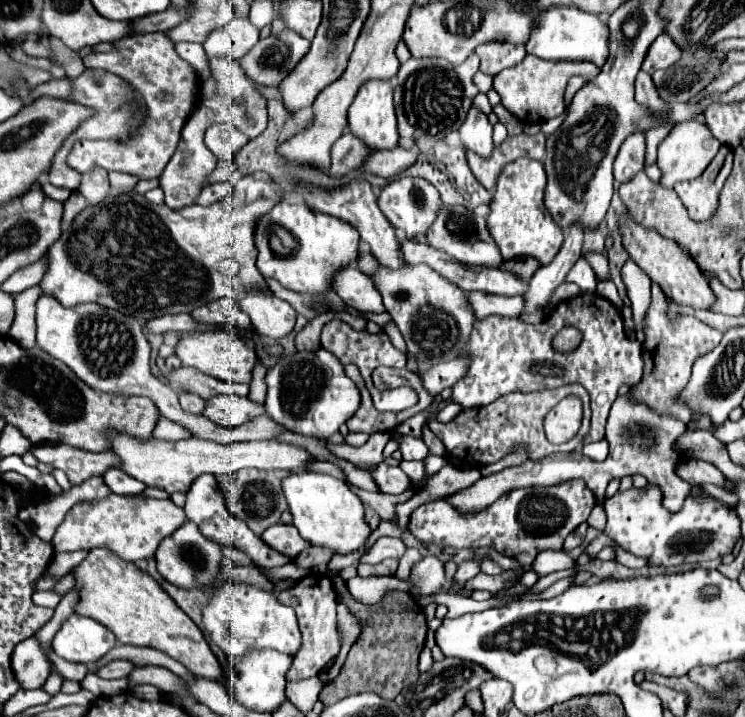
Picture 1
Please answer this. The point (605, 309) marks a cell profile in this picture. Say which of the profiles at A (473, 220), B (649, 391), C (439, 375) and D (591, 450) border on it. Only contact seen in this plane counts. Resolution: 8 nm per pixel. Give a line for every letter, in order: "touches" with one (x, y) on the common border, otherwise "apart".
A: apart
B: touches (642, 367)
C: touches (467, 368)
D: touches (593, 442)

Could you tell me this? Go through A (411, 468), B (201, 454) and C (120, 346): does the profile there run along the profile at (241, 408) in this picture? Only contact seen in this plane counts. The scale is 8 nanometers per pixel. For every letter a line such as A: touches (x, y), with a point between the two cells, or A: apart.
A: apart
B: apart
C: touches (232, 427)

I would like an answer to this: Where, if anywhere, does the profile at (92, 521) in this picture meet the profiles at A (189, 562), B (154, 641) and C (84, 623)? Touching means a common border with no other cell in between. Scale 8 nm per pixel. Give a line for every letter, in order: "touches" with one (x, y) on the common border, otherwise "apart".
A: touches (166, 536)
B: touches (112, 552)
C: apart

